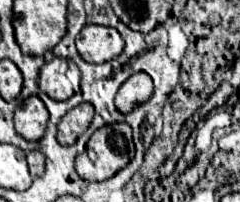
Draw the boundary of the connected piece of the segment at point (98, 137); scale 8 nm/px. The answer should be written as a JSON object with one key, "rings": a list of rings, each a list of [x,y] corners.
{"rings":[[[119,123],[105,125],[93,133],[87,149],[75,161],[75,169],[81,179],[105,181],[131,161],[127,137],[117,129]]]}

